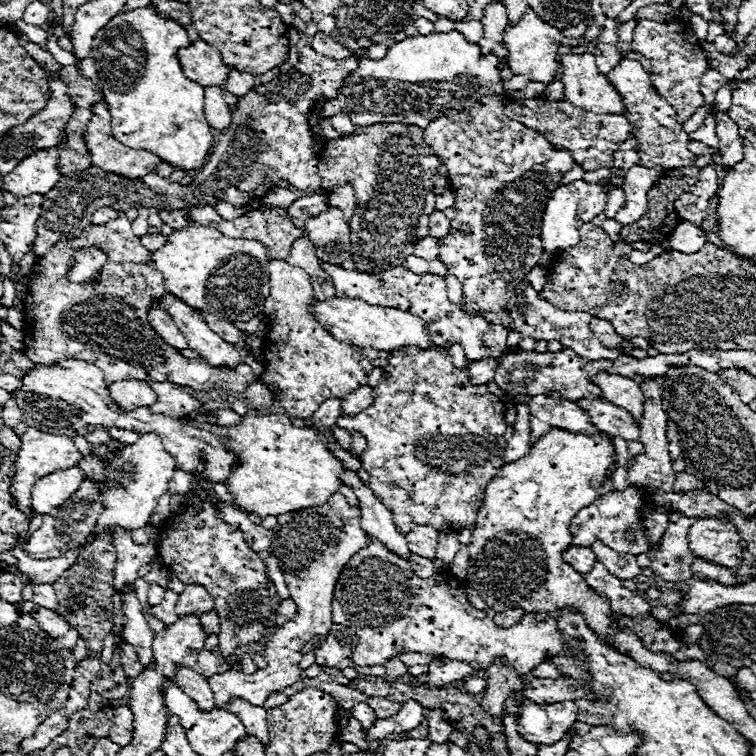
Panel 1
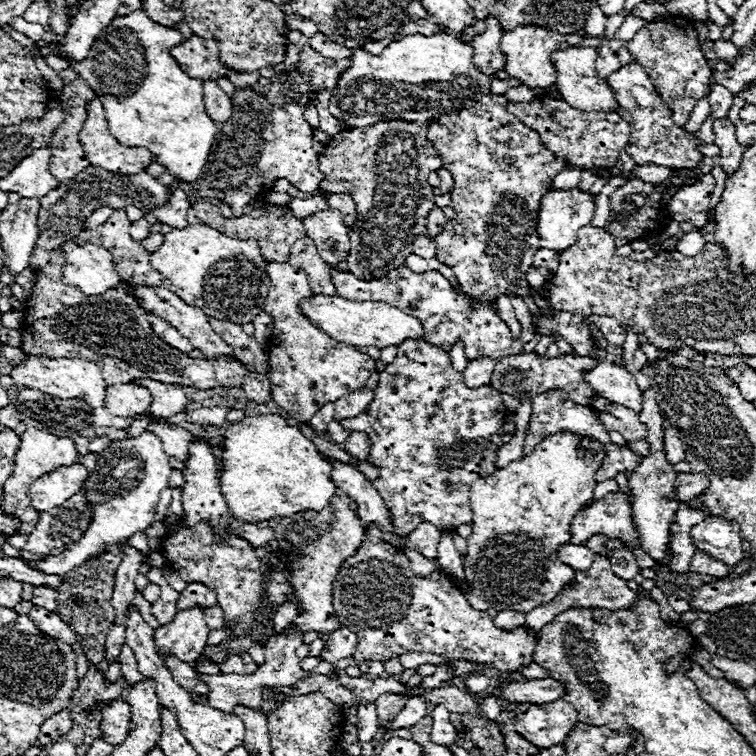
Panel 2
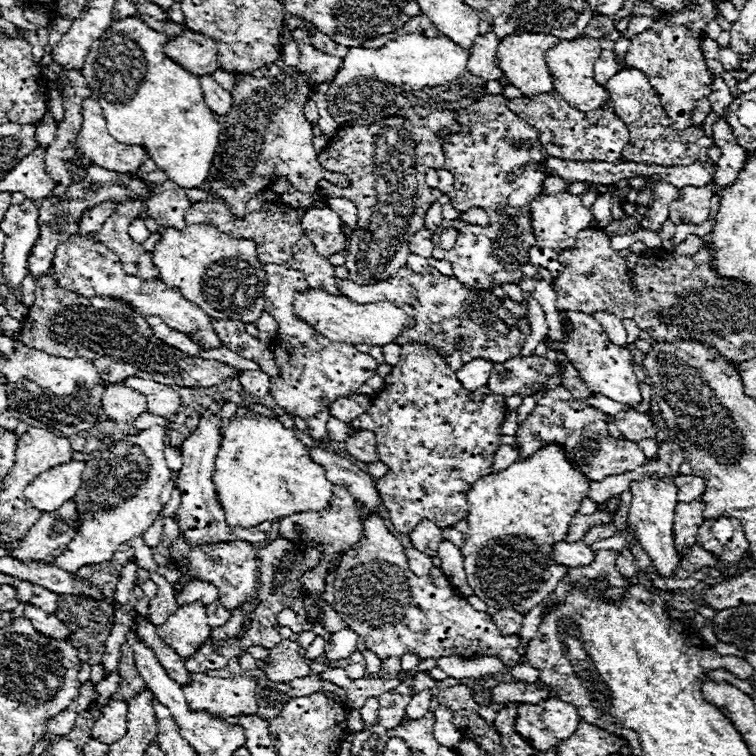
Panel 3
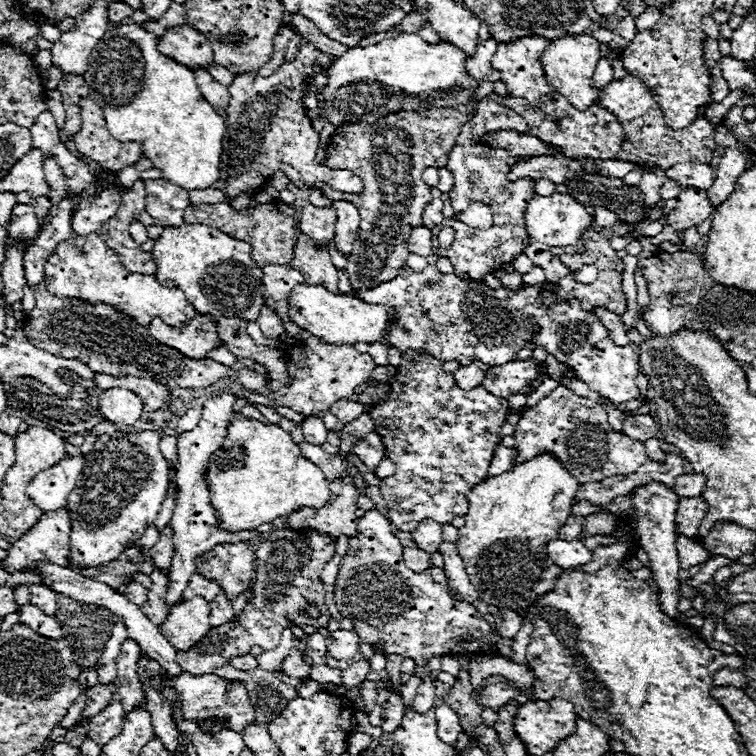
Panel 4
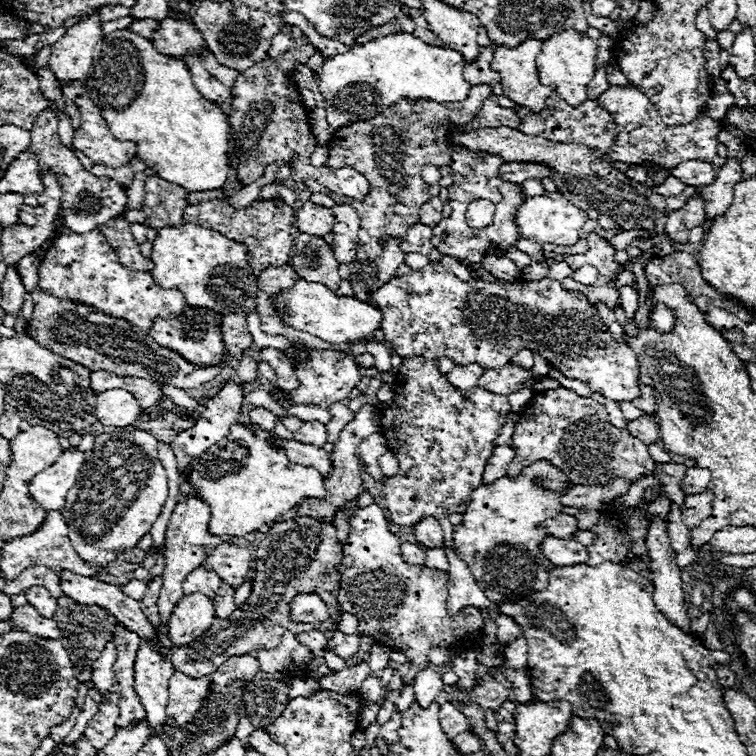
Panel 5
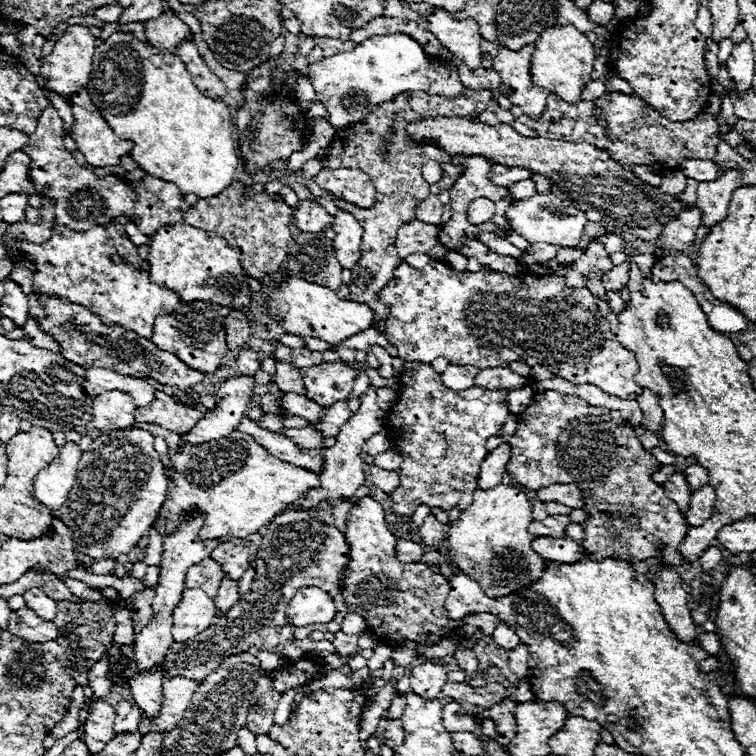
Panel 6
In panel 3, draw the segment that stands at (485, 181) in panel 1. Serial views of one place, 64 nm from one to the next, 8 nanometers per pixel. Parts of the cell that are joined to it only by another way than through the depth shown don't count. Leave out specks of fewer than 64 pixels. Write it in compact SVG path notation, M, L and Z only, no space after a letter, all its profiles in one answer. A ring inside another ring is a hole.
M486 94L476 104L458 110L456 122L460 130L448 136L448 142L442 144L446 162L444 168L454 174L454 188L448 192L450 204L458 212L466 212L470 208L482 208L490 218L490 226L470 226L464 220L444 220L440 228L434 232L434 258L448 260L454 268L454 276L470 290L492 290L492 286L502 284L520 284L524 280L522 266L528 262L528 250L536 244L536 236L532 232L530 204L540 196L542 182L550 176L540 166L548 158L544 152L538 132L520 120L514 112L506 108L506 98L502 94L490 96ZM516 142L526 142L528 146L516 146ZM508 176L514 176L510 180ZM448 228L458 230L458 238L454 248L442 250L440 234Z

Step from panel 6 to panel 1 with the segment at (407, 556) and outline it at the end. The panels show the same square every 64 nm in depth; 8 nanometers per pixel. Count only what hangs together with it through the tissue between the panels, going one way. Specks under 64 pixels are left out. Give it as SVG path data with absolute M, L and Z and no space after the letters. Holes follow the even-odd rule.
M412 554L410 564L412 564L412 572L416 572L416 576L420 576L420 578L430 578L436 574L436 568L434 568L432 560L428 560L428 558Z

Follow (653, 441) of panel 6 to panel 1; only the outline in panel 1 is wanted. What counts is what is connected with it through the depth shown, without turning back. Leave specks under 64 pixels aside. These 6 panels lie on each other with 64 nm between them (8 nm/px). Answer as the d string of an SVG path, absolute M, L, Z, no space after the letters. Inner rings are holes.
M576 400L576 404L588 412L590 422L608 434L616 434L624 440L638 440L640 428L632 422L632 416L622 408L606 400Z

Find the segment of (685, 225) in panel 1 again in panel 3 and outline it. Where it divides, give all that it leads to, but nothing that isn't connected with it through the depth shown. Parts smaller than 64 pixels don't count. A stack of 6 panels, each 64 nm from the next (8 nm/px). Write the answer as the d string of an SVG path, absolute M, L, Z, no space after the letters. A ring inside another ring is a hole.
M690 234L682 244L676 246L676 252L678 252L678 254L684 254L684 256L692 256L696 250L702 248L702 244L704 244L704 242L702 242L700 236Z

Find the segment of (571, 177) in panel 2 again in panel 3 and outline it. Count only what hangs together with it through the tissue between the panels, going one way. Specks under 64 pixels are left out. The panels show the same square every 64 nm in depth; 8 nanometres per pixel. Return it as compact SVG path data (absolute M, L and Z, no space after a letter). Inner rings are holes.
M550 176L550 180L544 182L544 194L552 194L552 192L566 192L568 184L564 184L564 180L560 176Z

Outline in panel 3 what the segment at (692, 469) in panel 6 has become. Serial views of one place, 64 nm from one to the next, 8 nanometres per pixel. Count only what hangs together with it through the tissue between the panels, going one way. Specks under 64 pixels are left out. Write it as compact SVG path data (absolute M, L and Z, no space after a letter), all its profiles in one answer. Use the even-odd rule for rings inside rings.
M676 476L674 478L674 484L678 486L678 500L680 502L692 502L696 498L702 496L702 492L706 490L706 484L704 484L704 478L700 476Z

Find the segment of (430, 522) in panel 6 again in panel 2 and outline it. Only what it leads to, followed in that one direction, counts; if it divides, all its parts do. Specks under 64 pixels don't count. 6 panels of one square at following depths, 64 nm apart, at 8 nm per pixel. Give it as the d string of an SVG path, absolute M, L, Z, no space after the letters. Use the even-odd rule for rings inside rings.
M418 524L408 536L406 536L406 546L420 552L422 556L428 556L428 558L436 558L436 546L440 542L440 536L442 536L442 530L436 528L434 524Z

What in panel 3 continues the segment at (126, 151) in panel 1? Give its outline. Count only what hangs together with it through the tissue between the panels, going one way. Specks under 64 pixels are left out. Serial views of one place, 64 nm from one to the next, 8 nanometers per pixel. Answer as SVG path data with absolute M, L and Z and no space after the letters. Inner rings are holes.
M86 98L82 108L84 108L84 122L76 142L80 144L84 156L92 160L92 164L126 174L138 170L150 158L144 146L120 144L108 134L102 108L96 100Z

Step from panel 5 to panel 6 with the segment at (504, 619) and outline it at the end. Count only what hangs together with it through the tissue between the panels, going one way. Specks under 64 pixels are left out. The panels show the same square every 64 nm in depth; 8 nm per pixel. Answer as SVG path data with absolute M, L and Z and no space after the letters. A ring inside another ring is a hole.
M498 622L492 638L494 638L494 642L496 642L500 648L504 648L504 650L512 650L512 648L516 648L516 646L520 644L520 638L518 638L516 630L510 628L506 622Z

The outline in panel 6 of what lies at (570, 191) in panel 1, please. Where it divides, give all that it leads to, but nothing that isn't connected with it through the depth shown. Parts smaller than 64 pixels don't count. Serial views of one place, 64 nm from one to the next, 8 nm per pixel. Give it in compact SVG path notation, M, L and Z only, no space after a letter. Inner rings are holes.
M536 194L528 200L518 200L508 208L508 220L516 234L520 234L530 244L546 242L554 246L570 246L576 248L582 240L582 230L586 224L586 214L574 208L568 200L560 200L554 194Z

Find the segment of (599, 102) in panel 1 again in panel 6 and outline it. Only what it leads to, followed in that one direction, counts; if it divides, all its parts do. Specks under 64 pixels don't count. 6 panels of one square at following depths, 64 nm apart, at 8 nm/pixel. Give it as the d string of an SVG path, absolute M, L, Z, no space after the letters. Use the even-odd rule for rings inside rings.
M554 26L544 30L540 40L536 40L536 52L532 54L532 60L532 82L548 88L552 94L572 104L580 100L580 92L584 92L586 84L592 80L596 48L586 34L578 32L574 26Z

